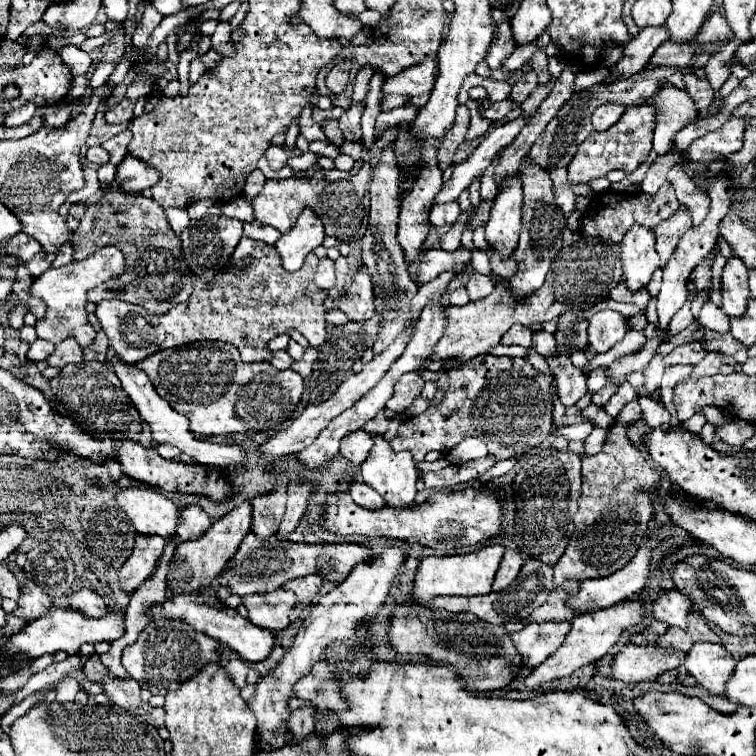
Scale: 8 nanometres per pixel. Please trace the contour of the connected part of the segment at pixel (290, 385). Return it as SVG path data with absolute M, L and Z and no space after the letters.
M193 342L177 348L161 350L153 356L147 356L145 360L135 364L141 368L151 384L155 386L157 394L165 398L173 410L179 414L185 414L189 418L189 428L195 434L201 436L213 436L213 434L237 434L237 432L261 432L271 430L279 422L289 420L295 408L301 402L305 380L295 370L277 370L269 362L255 362L245 364L239 358L239 352L231 344L223 342Z

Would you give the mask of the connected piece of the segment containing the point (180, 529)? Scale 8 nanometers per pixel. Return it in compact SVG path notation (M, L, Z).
M189 506L181 510L179 522L177 522L177 536L181 540L197 540L201 538L211 526L211 518L207 512L199 506Z

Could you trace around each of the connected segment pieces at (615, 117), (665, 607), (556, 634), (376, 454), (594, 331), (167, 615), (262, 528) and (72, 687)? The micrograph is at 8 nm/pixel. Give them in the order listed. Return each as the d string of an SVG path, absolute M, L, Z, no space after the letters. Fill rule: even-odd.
M609 102L609 104L603 104L599 106L595 112L593 112L593 128L595 130L607 130L611 128L613 124L619 122L619 118L623 116L625 112L625 106L623 104L615 104L615 102Z
M677 590L663 592L653 602L655 620L663 620L669 626L677 626L681 630L687 630L687 614L689 612L693 612L693 602Z
M529 622L521 632L511 634L513 644L517 644L523 656L523 668L539 666L557 650L569 630L569 622Z
M373 436L375 446L371 448L369 458L361 464L361 478L365 484L369 484L373 490L377 490L387 506L391 508L411 508L415 506L415 496L417 496L417 478L419 472L415 468L411 452L393 452L389 442L383 436Z
M601 310L589 320L589 344L595 352L607 352L623 340L627 318L615 310Z
M177 594L171 602L153 606L151 614L155 616L155 620L175 620L177 618L177 620L189 622L191 626L195 626L195 630L201 630L203 634L219 640L221 644L225 644L231 650L235 650L237 654L241 654L241 658L247 662L263 662L275 648L275 638L269 630L255 626L253 622L239 616L235 610L221 606L217 602L217 598L207 596L207 594Z
M281 480L277 482L277 490L273 494L253 498L251 500L251 506L253 506L251 532L263 540L273 536L285 514L285 500L287 500L287 490Z
M65 678L61 680L61 684L57 686L57 702L59 704L67 704L67 702L75 702L75 694L79 692L79 684L73 678Z

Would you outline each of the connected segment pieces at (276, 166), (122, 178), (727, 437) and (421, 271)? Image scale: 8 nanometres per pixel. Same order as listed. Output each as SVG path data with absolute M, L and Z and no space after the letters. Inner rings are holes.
M269 146L269 150L265 152L265 156L269 160L269 168L271 170L281 170L287 164L287 154L279 146Z
M127 156L119 166L117 166L117 176L115 182L119 184L119 188L123 192L129 194L139 194L147 188L151 188L153 184L157 184L161 178L159 170L149 166L147 162L141 162L139 158L131 158Z
M731 420L723 428L717 428L717 436L729 446L737 446L737 448L743 448L745 440L749 440L753 434L755 434L755 426L743 420L737 420L737 422Z
M463 246L455 252L445 252L445 250L439 250L439 248L425 250L421 260L419 260L417 272L415 272L415 282L417 284L431 282L443 270L451 270L451 266L455 266L455 262L467 262L467 258L471 258L471 254L473 254L473 250L467 250Z

